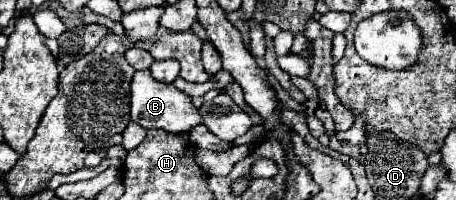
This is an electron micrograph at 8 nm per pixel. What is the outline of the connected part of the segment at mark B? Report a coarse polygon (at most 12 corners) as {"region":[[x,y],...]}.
{"region":[[134,73],[130,117],[174,135],[202,125],[186,93]]}

